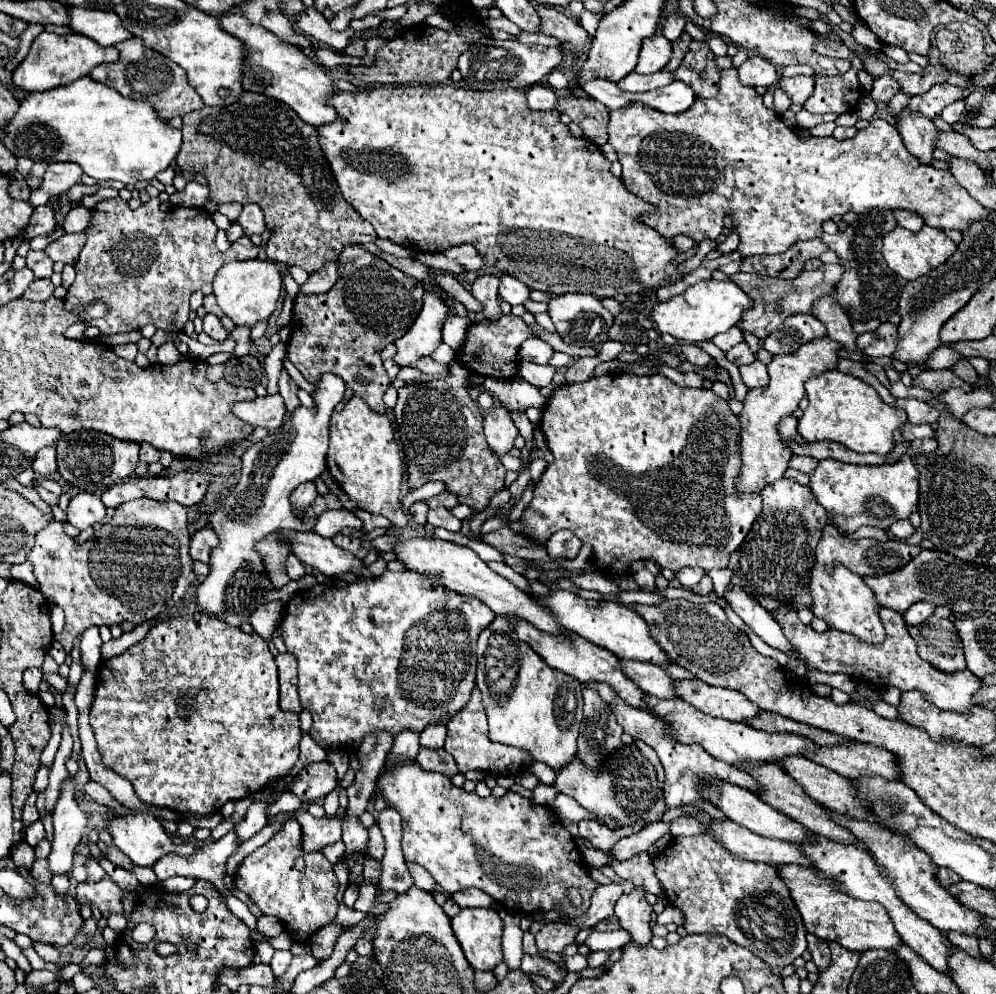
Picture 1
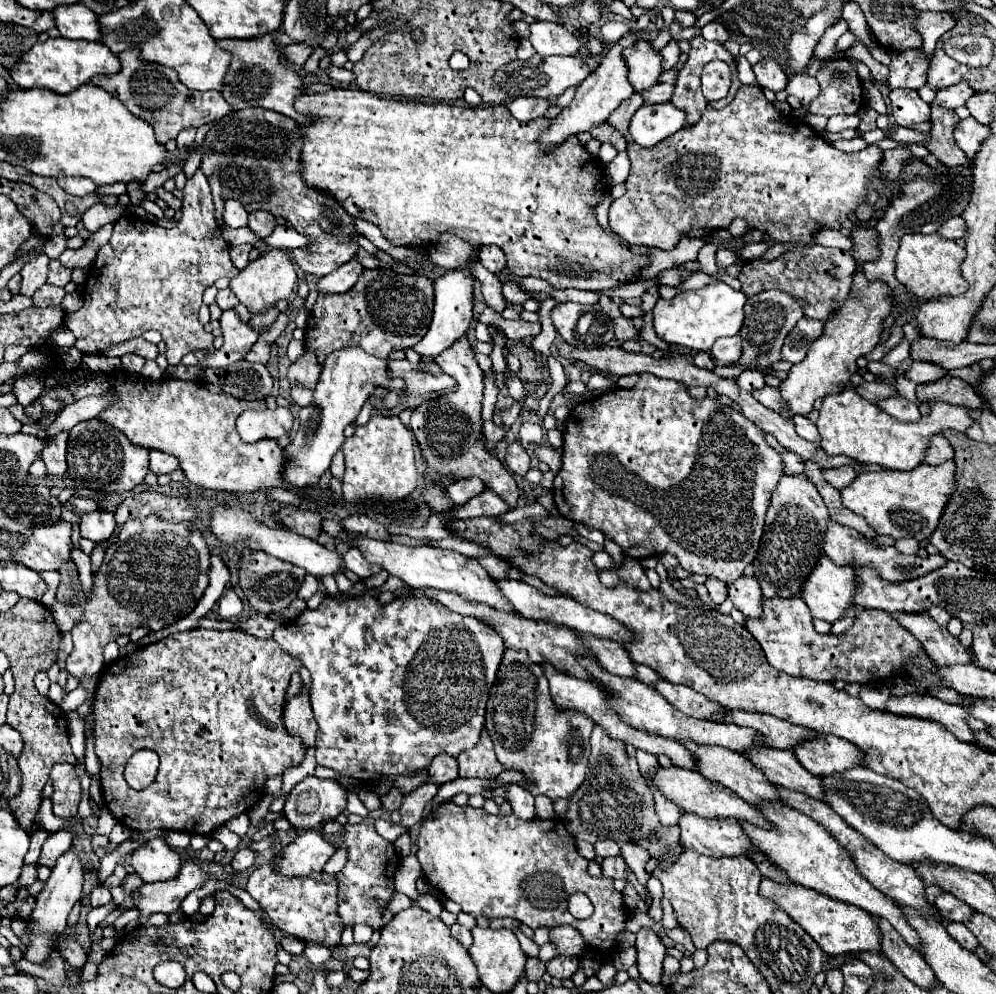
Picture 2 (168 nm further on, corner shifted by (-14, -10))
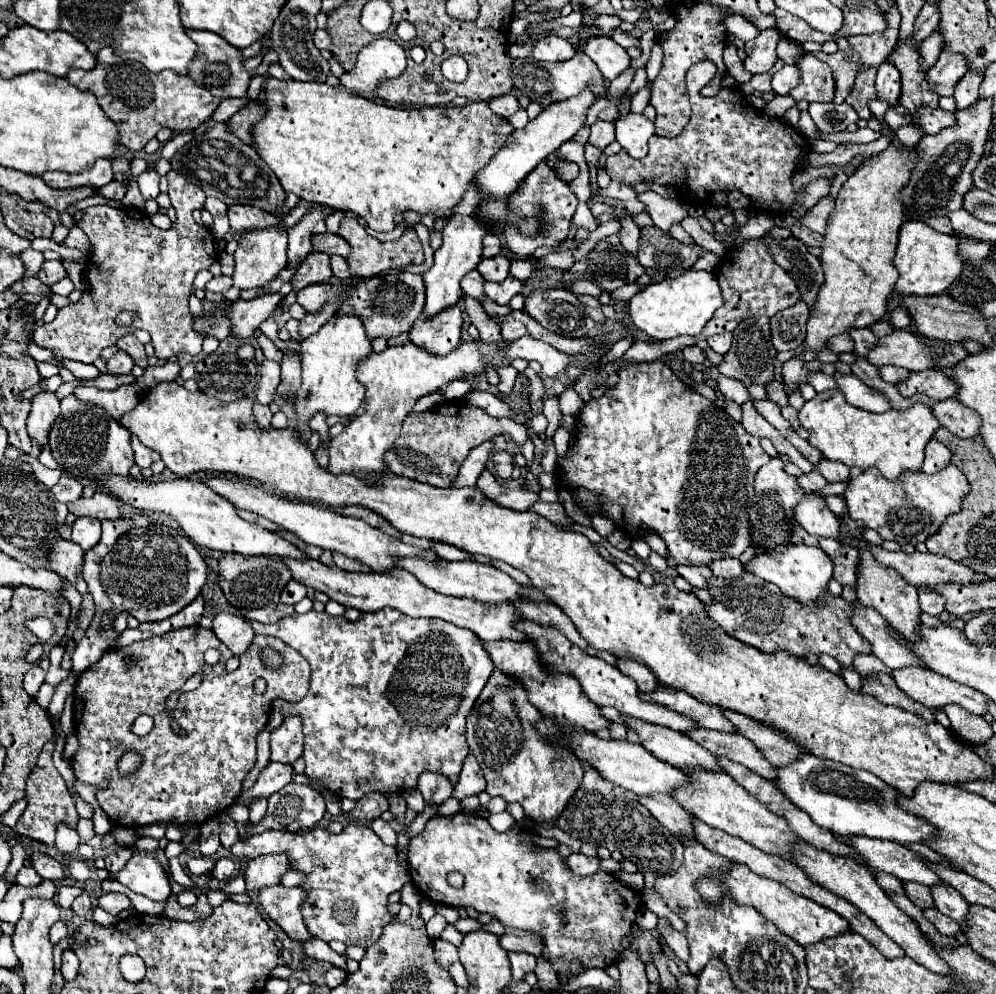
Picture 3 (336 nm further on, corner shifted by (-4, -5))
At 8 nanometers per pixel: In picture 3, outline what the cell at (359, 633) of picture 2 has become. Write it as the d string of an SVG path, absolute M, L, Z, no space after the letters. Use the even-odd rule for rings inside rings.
M390 608L378 610L378 612L366 612L356 622L350 622L344 616L330 616L326 612L310 610L306 614L294 612L292 616L286 616L286 618L278 620L276 624L252 622L252 626L254 626L256 634L276 636L282 642L286 642L288 646L292 646L294 650L298 650L308 660L308 664L312 668L310 690L302 700L298 700L298 702L272 702L272 708L280 708L284 712L284 716L296 714L296 712L302 716L302 722L304 722L304 754L302 754L302 758L306 762L306 776L312 778L310 786L314 786L314 782L318 782L342 798L360 800L364 794L374 792L374 790L382 792L382 794L396 794L396 792L416 788L418 774L424 770L446 774L456 784L458 774L462 770L462 762L468 756L468 744L466 744L466 736L464 736L466 734L466 716L494 670L490 654L486 652L486 648L482 646L482 640L474 632L460 628L460 626L454 626L454 624L440 620L440 618L410 618L410 616L400 614L398 610L390 610Z

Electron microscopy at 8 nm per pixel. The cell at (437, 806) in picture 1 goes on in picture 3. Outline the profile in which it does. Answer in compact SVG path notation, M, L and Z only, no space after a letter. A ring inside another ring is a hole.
M456 812L452 816L432 816L426 824L426 828L412 836L408 846L408 864L410 864L410 876L418 890L430 898L436 904L446 904L454 908L468 908L472 906L478 912L488 912L496 916L504 926L528 930L534 934L540 934L544 940L542 956L550 958L554 962L556 972L572 970L582 972L590 966L606 968L614 964L622 952L622 938L632 936L630 948L638 950L642 962L652 960L654 952L660 950L662 936L658 928L654 930L640 930L634 924L636 910L640 908L640 896L618 884L616 878L604 870L598 870L592 876L578 876L570 872L566 866L564 856L556 848L542 848L532 840L522 840L522 830L506 830L496 832L486 818L468 814L468 812ZM460 872L464 876L464 886L454 888L448 884L448 874Z

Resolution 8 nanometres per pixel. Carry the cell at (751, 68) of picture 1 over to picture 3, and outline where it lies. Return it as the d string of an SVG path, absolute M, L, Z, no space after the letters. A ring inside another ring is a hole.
M766 28L760 30L760 34L746 42L744 50L746 50L746 60L744 60L744 70L748 70L750 74L764 74L768 72L774 62L776 62L776 46L782 40L782 34L778 32L778 28Z

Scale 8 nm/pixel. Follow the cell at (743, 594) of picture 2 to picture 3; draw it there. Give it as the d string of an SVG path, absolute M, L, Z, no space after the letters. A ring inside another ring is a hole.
M722 558L722 562L712 562L710 570L714 572L714 576L726 578L726 580L734 580L734 578L738 578L738 576L742 576L746 572L742 568L740 560L734 560L734 558Z

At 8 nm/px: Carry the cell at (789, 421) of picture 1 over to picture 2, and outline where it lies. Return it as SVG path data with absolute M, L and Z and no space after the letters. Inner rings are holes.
M794 415L792 421L794 421L794 425L796 425L796 433L798 433L802 439L812 441L812 443L820 443L818 429L816 429L816 425L814 425L810 419L806 419L804 415Z

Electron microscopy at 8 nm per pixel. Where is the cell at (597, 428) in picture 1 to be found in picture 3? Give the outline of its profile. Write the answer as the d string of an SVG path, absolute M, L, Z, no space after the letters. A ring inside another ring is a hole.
M628 362L620 368L620 382L612 388L606 388L606 392L600 398L592 398L584 404L580 414L576 416L576 434L574 444L566 452L564 458L558 458L558 470L556 470L556 486L568 490L570 494L576 494L578 490L588 490L596 494L596 508L602 516L612 520L620 530L624 530L630 538L638 538L646 532L656 532L668 546L670 558L674 564L692 564L692 566L710 566L714 560L720 558L738 558L748 546L750 546L750 520L748 510L750 502L754 498L754 476L756 472L770 462L770 456L760 446L760 440L744 430L740 422L736 422L732 416L726 414L724 408L716 406L712 400L704 398L702 394L688 388L682 380L676 378L676 374L662 362Z

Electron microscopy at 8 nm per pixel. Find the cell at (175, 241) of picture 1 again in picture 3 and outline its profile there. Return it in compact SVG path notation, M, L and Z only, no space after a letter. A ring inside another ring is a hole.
M172 170L168 174L168 196L172 200L172 206L176 210L176 222L168 230L158 230L140 210L134 208L112 208L112 206L92 206L84 210L84 218L78 222L78 226L86 232L92 244L92 252L86 260L86 280L88 288L84 290L82 298L78 302L68 304L66 308L60 308L56 318L50 324L38 326L34 330L34 342L38 346L44 346L52 350L60 358L70 358L78 362L92 364L100 358L102 348L116 344L118 338L130 334L134 328L142 328L152 336L152 344L156 350L156 358L168 360L170 356L176 356L180 352L188 352L192 356L198 356L202 350L204 336L194 330L194 318L188 310L188 298L192 292L192 280L194 276L210 268L216 262L216 246L214 236L208 228L194 222L192 212L196 208L204 208L206 194L188 182L180 172ZM120 312L134 312L136 320L130 326L118 326L116 316Z

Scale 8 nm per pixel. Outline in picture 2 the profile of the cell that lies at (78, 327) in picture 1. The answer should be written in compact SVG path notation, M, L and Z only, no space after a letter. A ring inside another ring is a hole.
M58 327L56 331L52 331L50 339L54 341L56 347L72 347L72 343L74 343L74 335L66 327Z

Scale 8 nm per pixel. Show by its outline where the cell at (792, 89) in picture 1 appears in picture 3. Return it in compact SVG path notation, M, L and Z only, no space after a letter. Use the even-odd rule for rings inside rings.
M784 66L782 70L778 70L772 78L772 88L774 92L778 94L788 94L792 88L798 86L798 78L800 78L800 72L798 72L798 66Z

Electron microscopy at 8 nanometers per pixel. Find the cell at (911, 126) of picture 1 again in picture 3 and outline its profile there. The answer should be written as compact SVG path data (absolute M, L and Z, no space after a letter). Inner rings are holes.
M884 62L882 66L878 66L876 92L878 92L878 98L884 100L890 108L900 106L900 94L902 94L900 72L894 66L890 66L890 62Z

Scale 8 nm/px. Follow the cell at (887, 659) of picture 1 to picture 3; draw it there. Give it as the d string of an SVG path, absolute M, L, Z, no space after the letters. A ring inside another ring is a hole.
M744 574L734 582L722 582L722 578L712 576L710 588L714 600L708 604L710 618L720 624L730 636L758 648L766 654L776 654L780 650L790 652L796 658L806 658L808 654L828 654L840 662L842 668L854 668L856 654L872 654L870 642L852 626L854 606L844 598L832 598L826 594L818 606L798 606L792 598L786 598L778 586L764 582L754 574Z

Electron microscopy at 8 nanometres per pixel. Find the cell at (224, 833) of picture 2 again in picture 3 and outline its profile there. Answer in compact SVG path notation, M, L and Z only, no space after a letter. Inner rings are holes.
M350 822L340 834L332 834L322 826L304 832L266 830L232 846L236 858L280 852L288 854L294 870L306 874L302 886L308 890L308 898L302 904L302 916L314 938L324 942L342 940L348 946L360 944L364 948L376 942L382 926L394 918L386 908L388 896L410 882L408 870L398 862L396 848L386 846L366 822Z

